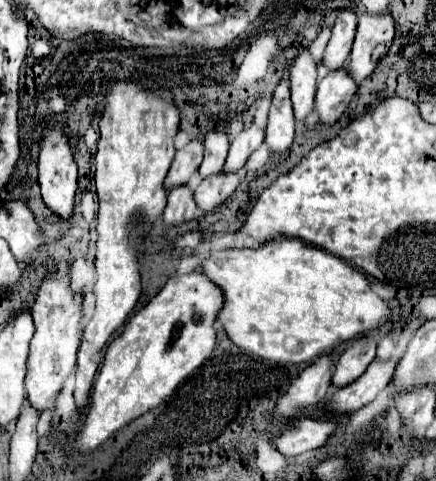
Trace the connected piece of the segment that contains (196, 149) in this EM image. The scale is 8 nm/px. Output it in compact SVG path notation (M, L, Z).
M195 138L185 148L177 150L171 170L165 178L165 186L187 184L189 178L193 176L193 172L197 172L197 168L201 166L201 162L203 162L203 140Z

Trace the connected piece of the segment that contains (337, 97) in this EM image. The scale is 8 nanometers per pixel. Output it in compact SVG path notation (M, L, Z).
M347 66L331 70L317 86L315 104L319 110L319 118L325 124L333 124L349 104L351 96L357 90L355 78L351 78Z

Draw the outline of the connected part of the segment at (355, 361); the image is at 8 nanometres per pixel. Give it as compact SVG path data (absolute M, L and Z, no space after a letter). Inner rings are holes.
M361 336L351 340L349 348L345 348L341 358L337 360L331 382L335 386L347 386L367 370L373 358L375 358L375 340L371 336Z

